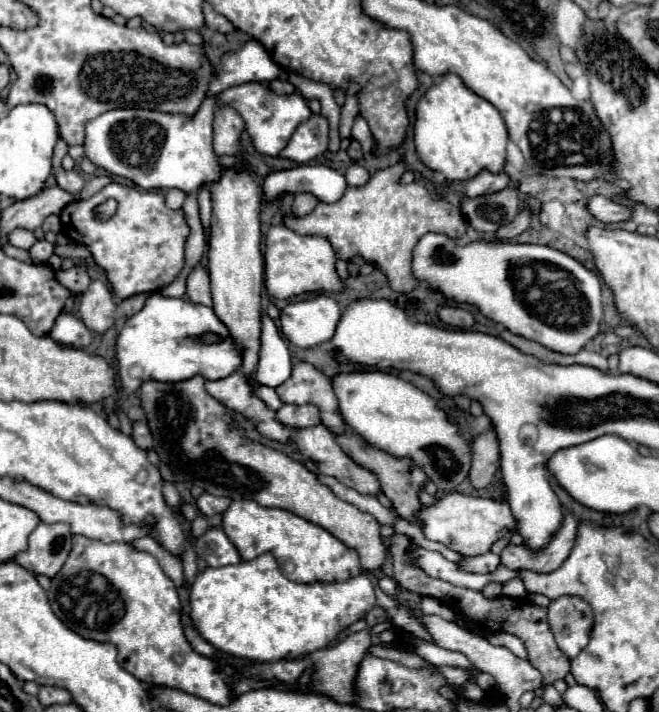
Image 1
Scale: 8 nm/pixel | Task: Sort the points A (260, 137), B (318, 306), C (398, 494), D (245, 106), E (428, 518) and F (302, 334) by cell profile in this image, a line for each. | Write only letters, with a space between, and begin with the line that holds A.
A D
B F
C
E

